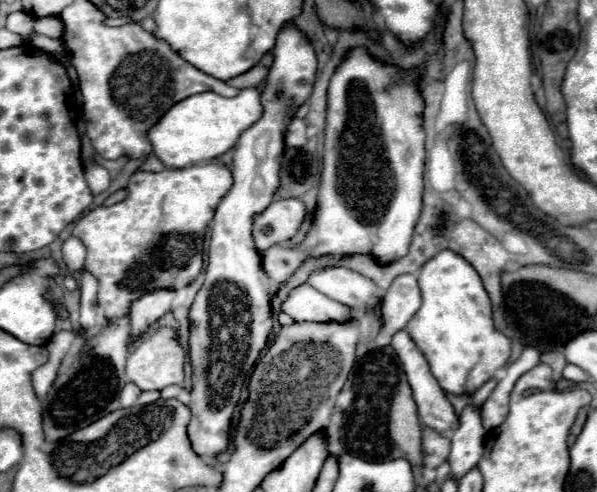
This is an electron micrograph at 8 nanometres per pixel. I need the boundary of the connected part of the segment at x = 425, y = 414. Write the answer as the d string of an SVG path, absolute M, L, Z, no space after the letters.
M405 330L397 332L397 334L393 336L391 346L395 348L395 352L399 354L399 358L401 358L401 362L403 362L403 368L405 368L405 374L407 374L407 378L409 378L411 390L413 390L413 394L415 394L413 398L415 398L415 404L417 404L419 420L421 420L425 426L437 430L439 434L443 434L443 432L447 432L447 430L455 430L455 428L459 426L459 416L457 416L455 408L451 406L451 402L447 400L447 394L443 392L443 388L439 386L439 382L437 382L435 376L431 374L425 356L423 356L423 354L419 352L419 348L413 344L411 336L409 336Z

